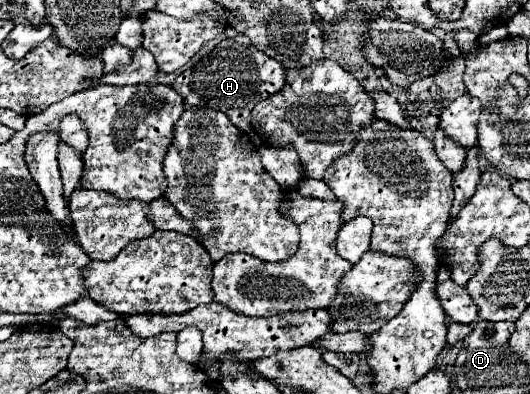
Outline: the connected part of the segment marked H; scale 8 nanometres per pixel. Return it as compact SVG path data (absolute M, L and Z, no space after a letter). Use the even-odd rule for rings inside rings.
M238 33L234 37L222 39L210 53L206 53L194 67L180 73L174 81L176 93L186 105L212 105L214 109L226 113L230 121L244 133L250 133L250 111L258 101L278 93L286 85L286 71L278 61L260 53L246 35Z

